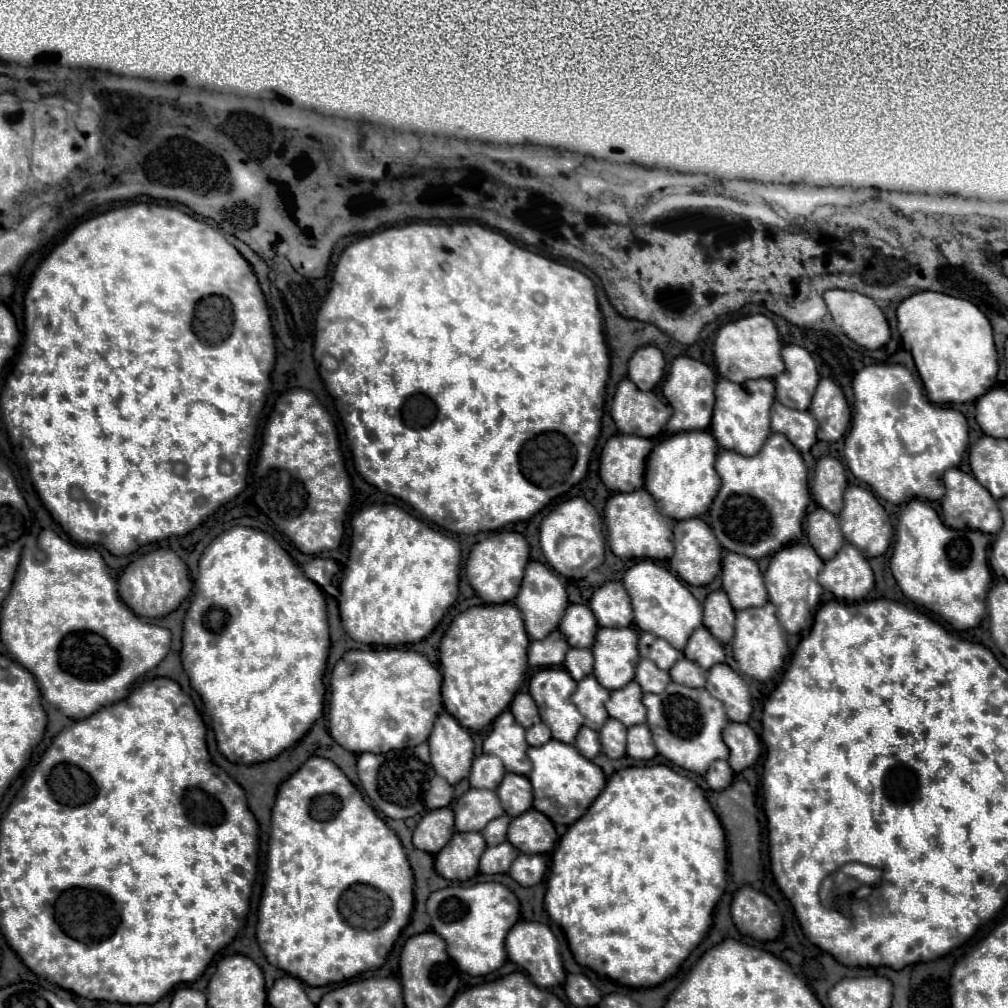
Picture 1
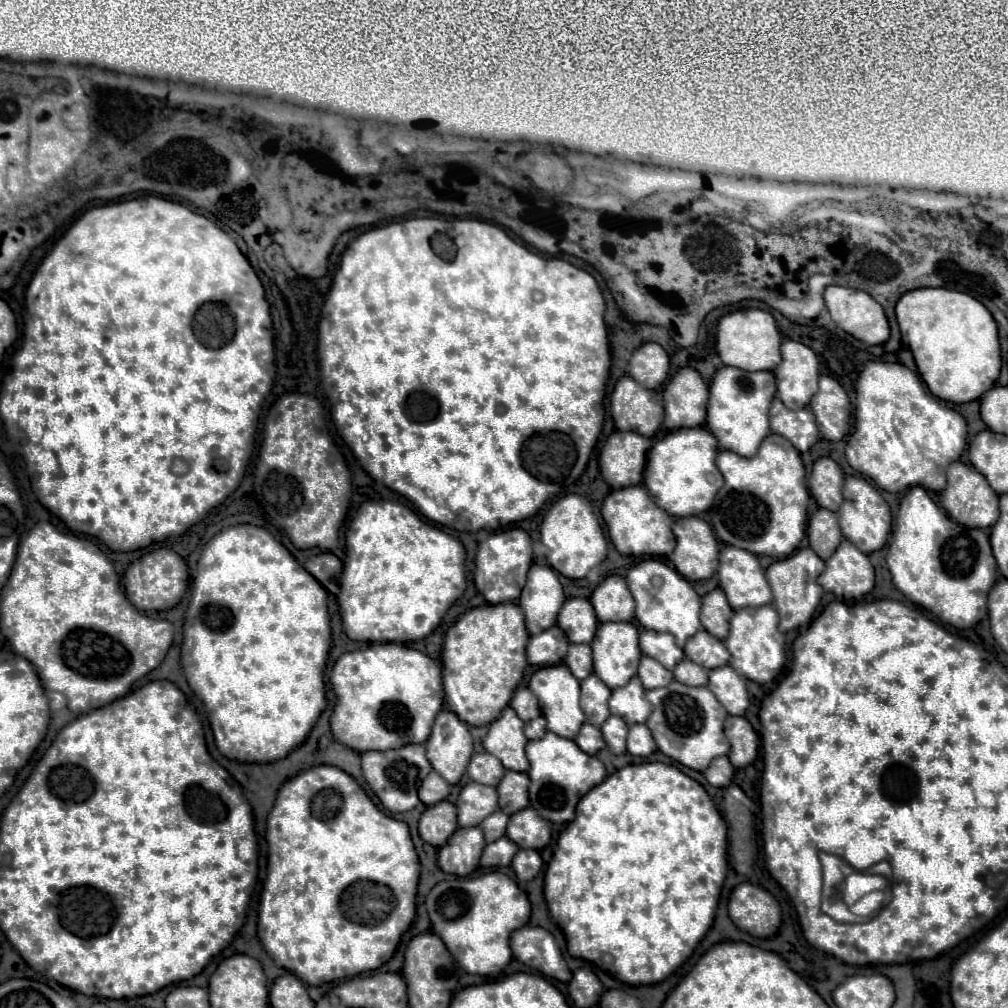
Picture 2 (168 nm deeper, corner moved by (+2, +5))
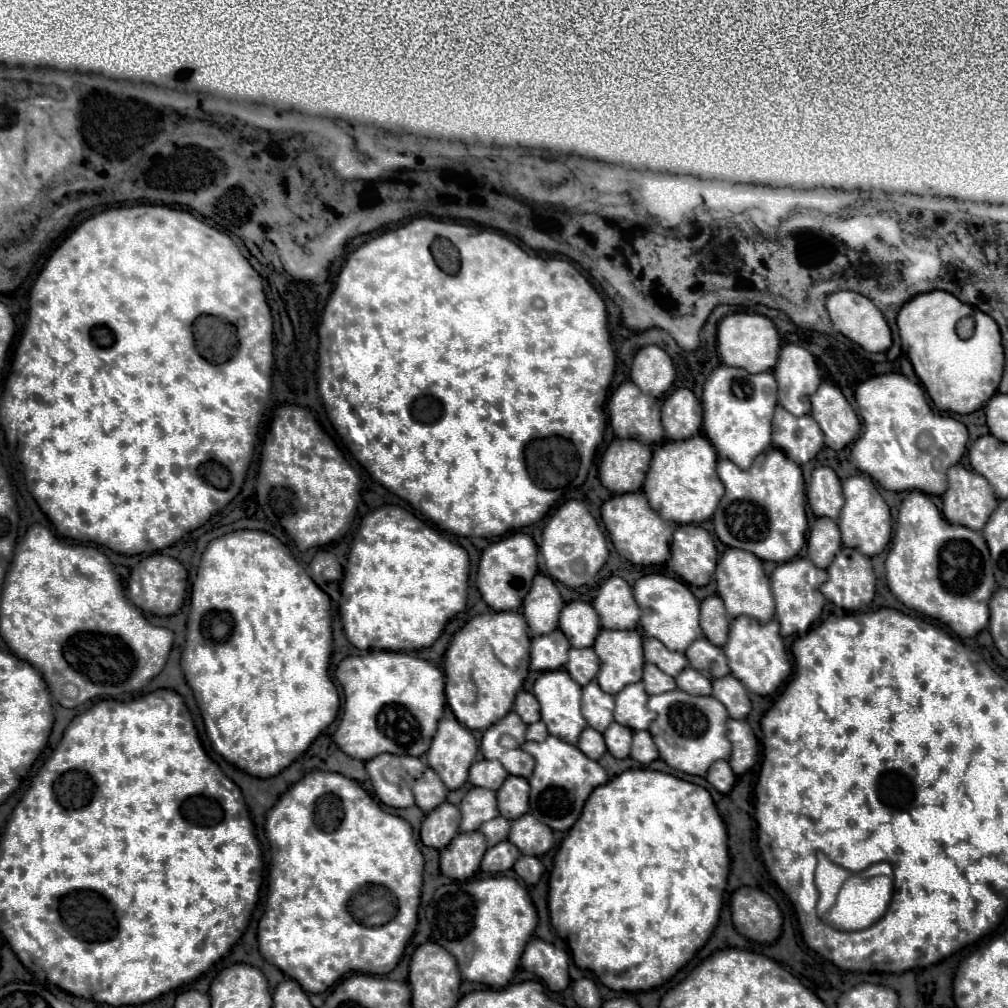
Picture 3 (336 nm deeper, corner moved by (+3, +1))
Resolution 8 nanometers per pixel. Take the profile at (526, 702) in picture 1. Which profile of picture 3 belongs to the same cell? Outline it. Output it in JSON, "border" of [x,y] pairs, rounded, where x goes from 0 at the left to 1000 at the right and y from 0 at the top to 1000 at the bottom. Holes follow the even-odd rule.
{"border":[[[516,686],[512,689],[512,697],[510,697],[510,705],[518,711],[518,715],[524,717],[532,717],[536,715],[536,697],[528,688]]]}

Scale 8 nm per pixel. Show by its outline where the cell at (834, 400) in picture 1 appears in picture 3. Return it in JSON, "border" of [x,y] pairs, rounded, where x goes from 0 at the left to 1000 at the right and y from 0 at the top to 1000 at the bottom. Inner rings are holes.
{"border":[[[815,380],[808,394],[804,394],[804,400],[806,414],[817,428],[821,443],[831,447],[853,430],[851,412],[829,382]]]}

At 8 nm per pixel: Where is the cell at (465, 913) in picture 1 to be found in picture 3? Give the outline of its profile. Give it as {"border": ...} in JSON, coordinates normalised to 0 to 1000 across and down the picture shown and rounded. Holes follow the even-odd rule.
{"border":[[[500,868],[446,876],[433,882],[423,900],[423,912],[429,918],[429,934],[452,949],[458,969],[490,981],[502,979],[508,973],[520,939],[534,918],[524,882]]]}

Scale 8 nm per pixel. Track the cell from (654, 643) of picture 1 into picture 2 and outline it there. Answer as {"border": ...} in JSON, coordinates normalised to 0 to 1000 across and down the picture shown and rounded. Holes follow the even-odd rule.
{"border":[[[638,626],[634,632],[634,642],[636,642],[638,650],[652,654],[660,664],[670,662],[680,652],[678,644],[670,640],[670,634],[664,628]]]}

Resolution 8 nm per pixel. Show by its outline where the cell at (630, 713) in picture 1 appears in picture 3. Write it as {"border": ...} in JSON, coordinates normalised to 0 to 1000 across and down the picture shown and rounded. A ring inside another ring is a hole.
{"border":[[[637,676],[621,680],[609,693],[611,693],[609,713],[615,719],[621,719],[629,725],[635,725],[635,723],[643,723],[645,717],[649,715],[649,707],[641,699],[643,689],[639,686]]]}

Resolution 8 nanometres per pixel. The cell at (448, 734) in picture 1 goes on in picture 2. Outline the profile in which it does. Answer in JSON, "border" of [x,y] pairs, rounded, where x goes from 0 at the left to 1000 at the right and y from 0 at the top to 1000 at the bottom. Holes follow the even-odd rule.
{"border":[[[439,703],[430,717],[430,725],[422,737],[422,743],[430,763],[443,777],[451,779],[461,767],[469,747],[469,733],[463,717],[455,715],[449,705]]]}

